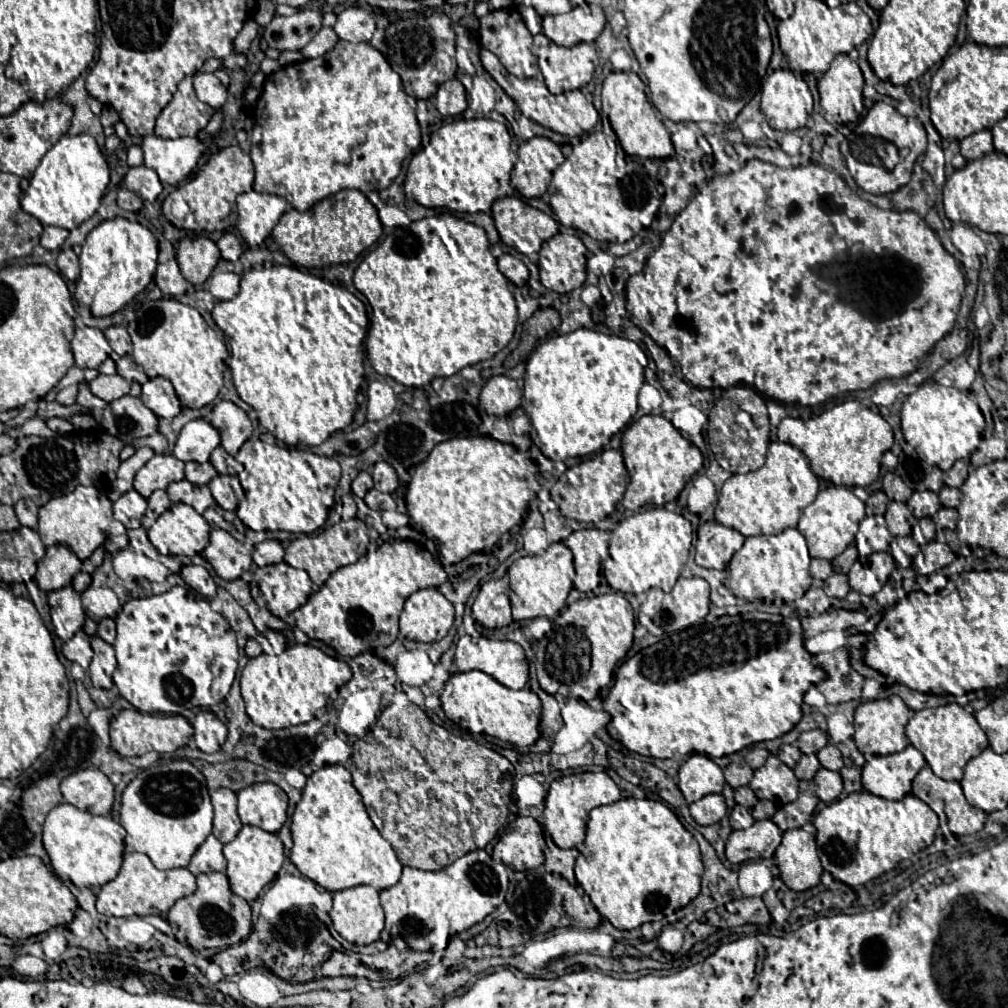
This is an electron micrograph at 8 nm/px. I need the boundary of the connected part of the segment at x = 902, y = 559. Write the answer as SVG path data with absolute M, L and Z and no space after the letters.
M899 537L895 538L890 544L890 553L895 559L897 566L901 568L911 568L914 570L912 565L914 557L909 557L909 555L906 555L901 550L901 547L899 547L899 543L897 543L897 539L899 539Z

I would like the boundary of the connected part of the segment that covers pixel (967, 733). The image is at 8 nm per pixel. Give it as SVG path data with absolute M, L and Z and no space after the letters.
M957 703L917 711L905 725L905 735L909 743L923 753L933 773L945 781L961 781L965 763L977 757L983 749L987 749L985 731L979 727L973 713L965 711Z

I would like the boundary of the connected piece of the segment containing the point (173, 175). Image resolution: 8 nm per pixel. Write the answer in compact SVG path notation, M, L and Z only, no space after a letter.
M151 135L141 141L141 149L145 155L145 167L155 169L163 183L177 185L197 167L199 157L207 149L207 141L199 141L197 137L163 139Z

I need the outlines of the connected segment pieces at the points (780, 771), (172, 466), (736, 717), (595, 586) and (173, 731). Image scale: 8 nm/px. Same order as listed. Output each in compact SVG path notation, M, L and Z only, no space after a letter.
M769 755L765 765L755 769L749 787L759 799L773 801L775 805L787 805L797 799L799 779L783 761L779 761L775 755Z
M155 455L137 471L133 487L147 499L155 489L165 489L169 483L185 479L183 467L185 463L179 461L175 455Z
M755 611L735 617L725 615L713 623L701 623L665 637L629 657L617 669L615 677L615 685L603 701L603 709L611 715L607 733L633 753L673 759L675 755L687 753L723 757L753 743L785 735L801 719L801 699L805 691L809 685L821 681L825 673L815 665L813 655L805 651L803 629L795 617L789 619Z
M589 527L573 531L563 541L575 559L575 589L587 594L593 592L595 595L615 592L604 577L601 561L607 555L607 543L609 533Z
M123 709L111 721L111 747L121 757L139 757L149 751L171 753L187 745L191 735L193 735L193 727L181 715L151 715L151 713L141 713L137 709Z

